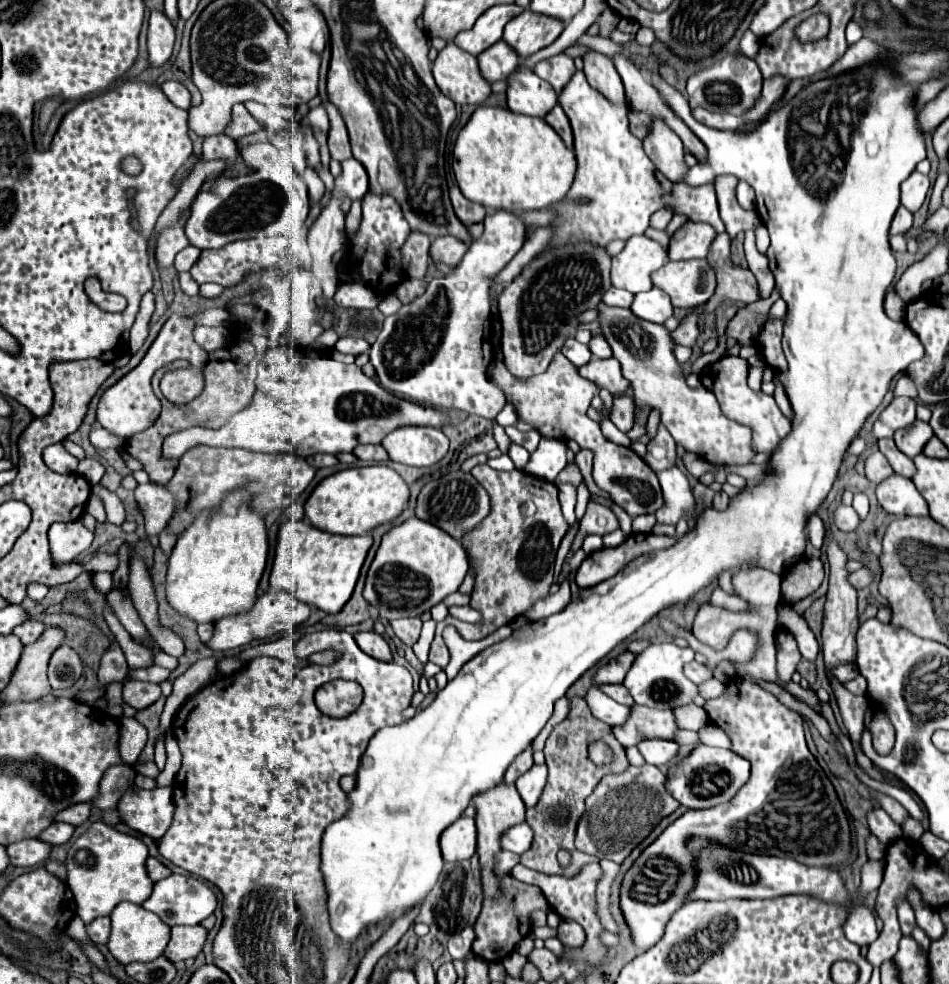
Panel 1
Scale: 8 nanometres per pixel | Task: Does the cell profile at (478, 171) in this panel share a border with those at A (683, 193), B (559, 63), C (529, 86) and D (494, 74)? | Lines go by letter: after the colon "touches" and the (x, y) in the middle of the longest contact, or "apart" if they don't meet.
A: touches (572, 182)
B: apart
C: touches (524, 114)
D: apart

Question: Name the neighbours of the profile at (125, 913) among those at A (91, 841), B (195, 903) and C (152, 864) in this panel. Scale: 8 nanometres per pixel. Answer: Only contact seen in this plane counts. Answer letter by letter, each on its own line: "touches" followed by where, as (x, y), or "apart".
A: touches (125, 901)
B: touches (156, 915)
C: apart

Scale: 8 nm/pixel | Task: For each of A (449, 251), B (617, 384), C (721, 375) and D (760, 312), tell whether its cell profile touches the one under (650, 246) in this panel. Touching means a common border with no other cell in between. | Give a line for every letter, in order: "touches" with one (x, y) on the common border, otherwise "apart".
A: apart
B: apart
C: apart
D: apart

